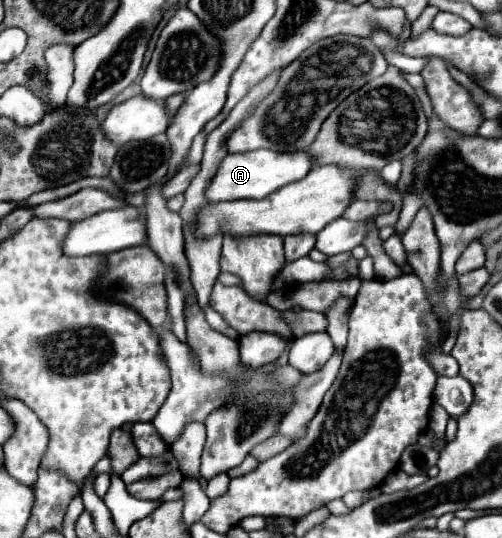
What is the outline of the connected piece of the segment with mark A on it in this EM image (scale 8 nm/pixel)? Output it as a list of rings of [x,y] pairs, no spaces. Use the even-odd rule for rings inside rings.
[[[253,150],[253,152],[239,152],[239,154],[227,154],[213,180],[205,188],[205,198],[209,202],[221,202],[221,200],[241,200],[251,198],[259,200],[269,196],[271,192],[279,190],[281,186],[289,182],[297,182],[307,176],[307,172],[313,166],[313,158],[309,152],[273,152],[273,150]]]

